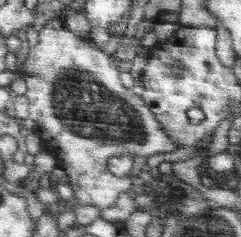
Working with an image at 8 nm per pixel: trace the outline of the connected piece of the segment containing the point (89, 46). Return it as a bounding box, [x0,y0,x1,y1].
[21,18,181,210]

